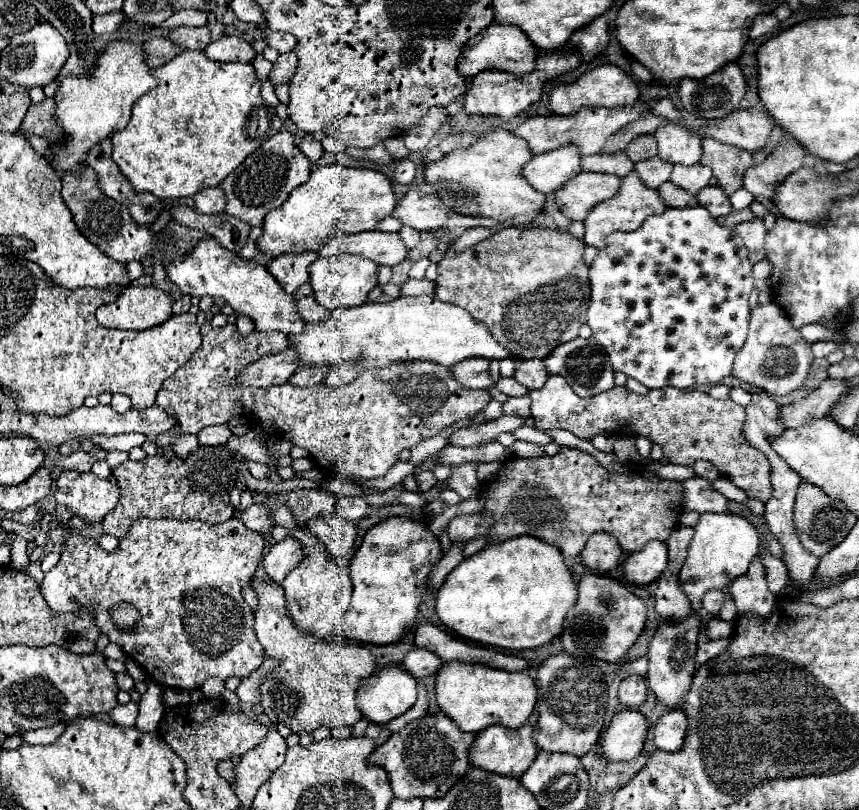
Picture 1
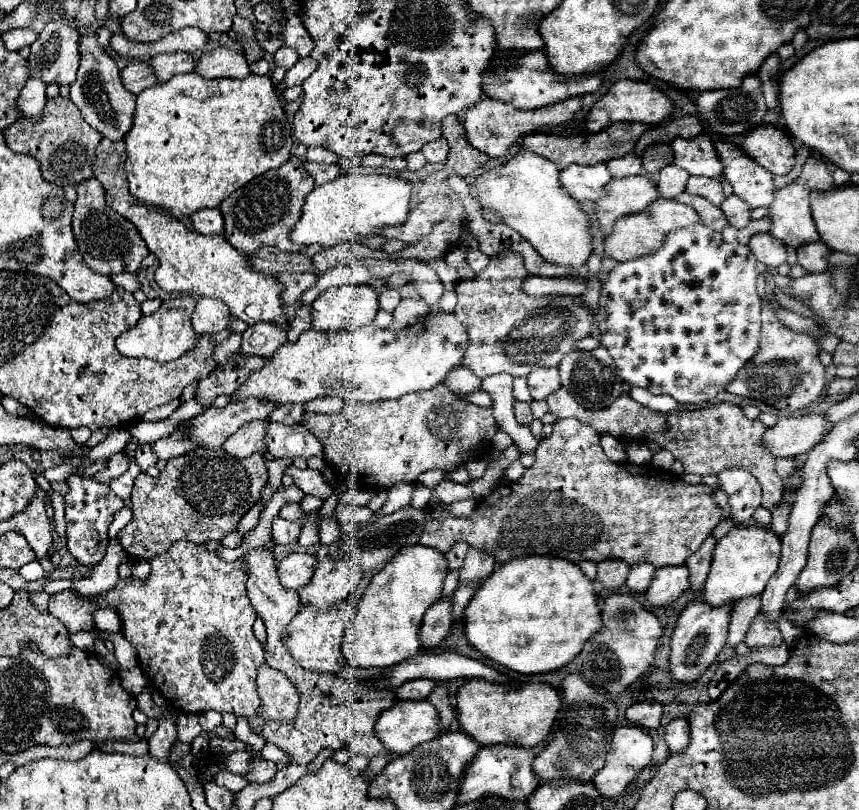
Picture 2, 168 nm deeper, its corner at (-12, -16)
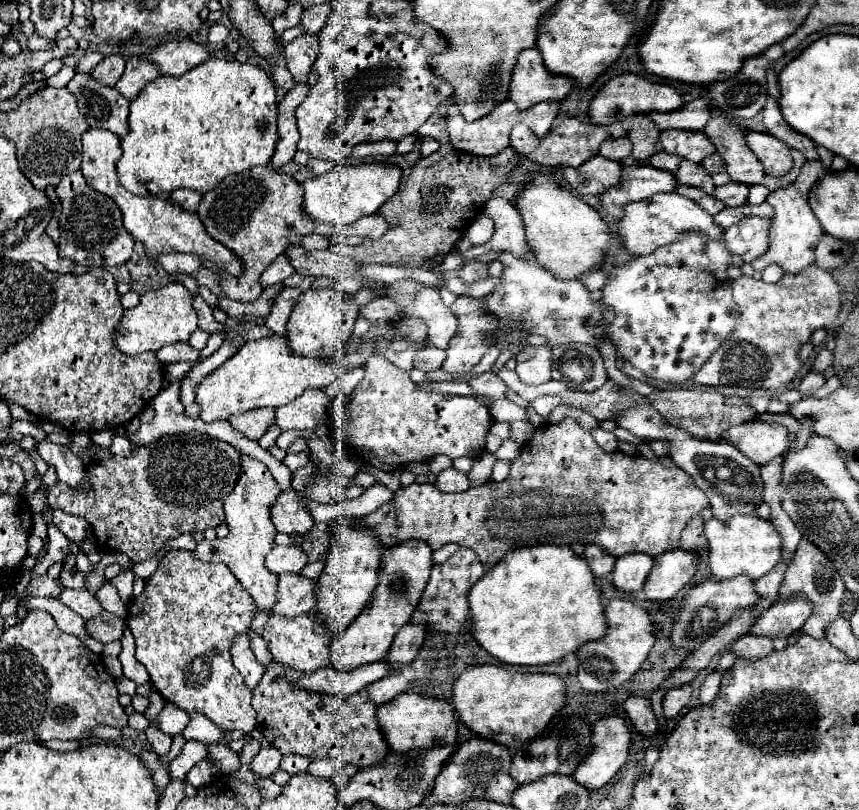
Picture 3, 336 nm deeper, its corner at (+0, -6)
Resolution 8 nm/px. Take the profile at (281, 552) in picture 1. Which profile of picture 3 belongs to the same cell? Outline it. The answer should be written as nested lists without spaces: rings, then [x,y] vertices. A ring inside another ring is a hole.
[[[274,546],[270,550],[270,554],[266,556],[266,568],[274,574],[282,574],[282,572],[300,572],[308,562],[306,552],[296,546]]]

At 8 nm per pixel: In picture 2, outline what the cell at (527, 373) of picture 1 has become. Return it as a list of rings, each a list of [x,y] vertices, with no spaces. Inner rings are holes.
[[[534,368],[528,374],[528,388],[532,400],[546,400],[546,396],[550,396],[560,386],[562,384],[558,376],[558,368]]]

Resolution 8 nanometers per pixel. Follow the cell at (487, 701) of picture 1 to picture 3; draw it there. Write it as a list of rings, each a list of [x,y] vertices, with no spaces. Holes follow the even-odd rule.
[[[468,666],[452,686],[452,704],[458,718],[478,736],[508,748],[536,738],[564,702],[564,682],[558,676],[512,672],[500,666]]]

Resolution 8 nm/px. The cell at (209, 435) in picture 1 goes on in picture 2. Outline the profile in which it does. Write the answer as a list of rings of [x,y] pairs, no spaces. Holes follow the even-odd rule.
[[[252,420],[252,422],[246,422],[238,432],[234,432],[224,444],[222,448],[236,456],[236,458],[246,458],[246,456],[252,456],[256,452],[268,452],[266,450],[266,442],[264,442],[264,436],[268,432],[268,422],[266,420]]]

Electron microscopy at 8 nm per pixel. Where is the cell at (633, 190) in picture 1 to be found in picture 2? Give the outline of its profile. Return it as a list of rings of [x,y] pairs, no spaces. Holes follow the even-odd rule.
[[[658,198],[644,212],[638,212],[638,214],[632,214],[632,216],[622,216],[620,220],[616,220],[614,232],[606,238],[606,254],[610,258],[618,260],[618,262],[634,260],[636,256],[644,256],[646,252],[656,252],[656,248],[660,248],[662,240],[670,232],[674,232],[678,228],[684,228],[688,224],[696,224],[696,222],[700,222],[700,216],[692,206],[680,204],[676,200]]]

